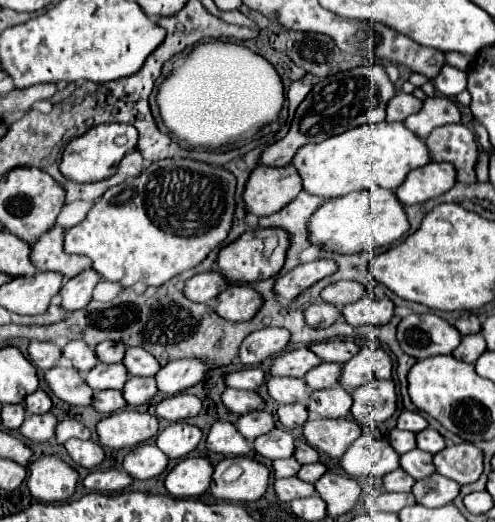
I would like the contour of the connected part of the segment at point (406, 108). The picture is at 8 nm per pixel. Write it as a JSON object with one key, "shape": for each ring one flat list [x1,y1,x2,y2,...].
{"shape":[[398,92,386,106,386,122,402,122,406,116,418,112,418,108,422,108,422,102,418,98]]}

